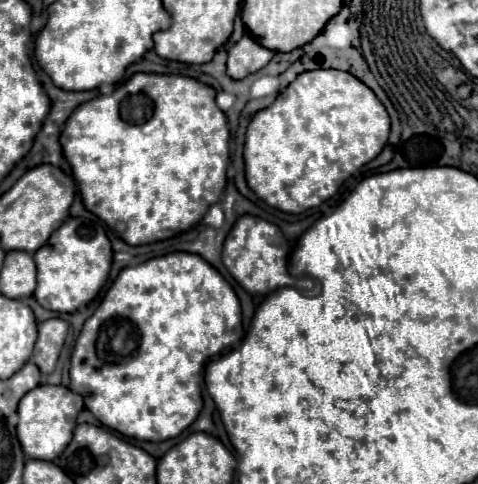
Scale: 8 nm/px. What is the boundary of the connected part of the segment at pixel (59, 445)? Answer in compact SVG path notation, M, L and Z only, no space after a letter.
M40 385L28 391L20 405L18 405L18 439L22 445L22 451L30 459L44 459L44 461L54 461L56 457L62 455L64 447L72 439L72 431L76 427L76 417L84 409L82 397L68 387L54 387L54 385Z

